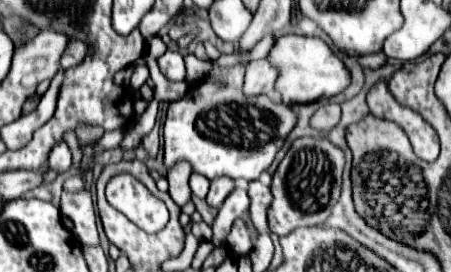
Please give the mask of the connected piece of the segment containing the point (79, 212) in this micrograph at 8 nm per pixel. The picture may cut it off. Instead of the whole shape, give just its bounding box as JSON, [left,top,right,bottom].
[60,189,98,245]

